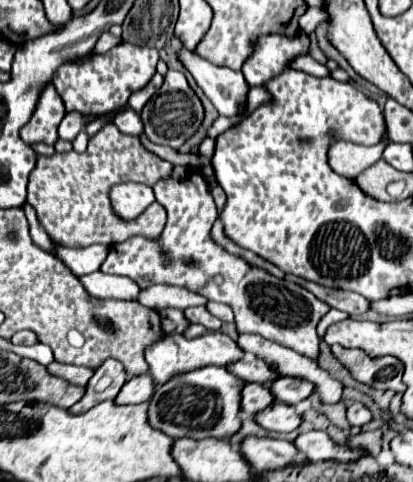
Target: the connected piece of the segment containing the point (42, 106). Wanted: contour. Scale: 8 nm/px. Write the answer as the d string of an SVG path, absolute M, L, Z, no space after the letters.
M47 84L47 88L43 88L39 96L39 102L35 106L31 120L19 130L23 142L27 144L43 142L43 144L53 146L59 140L57 126L63 120L63 116L65 116L63 100L59 98L53 84Z

